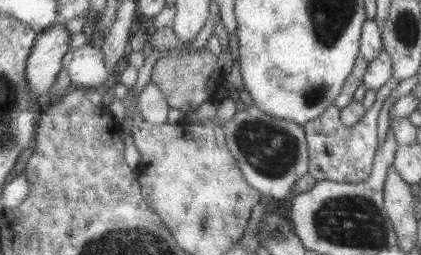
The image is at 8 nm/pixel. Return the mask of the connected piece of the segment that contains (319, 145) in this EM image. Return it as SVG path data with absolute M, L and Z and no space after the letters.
M390 77L388 82L377 90L373 105L367 108L364 116L352 126L347 127L341 121L341 109L336 105L329 106L321 115L303 126L309 153L307 173L312 178L317 181L330 180L340 184L356 184L368 178L378 148L376 132L378 116L380 116L384 102L398 86L400 86L400 81Z

